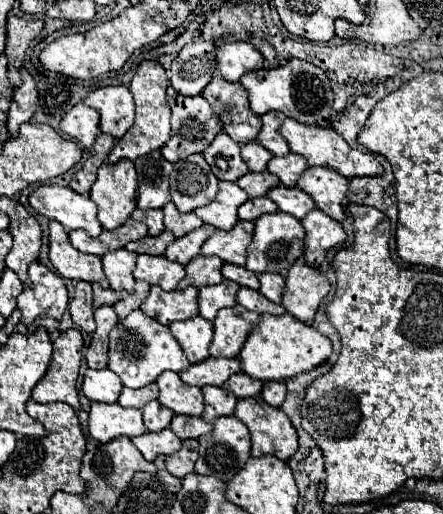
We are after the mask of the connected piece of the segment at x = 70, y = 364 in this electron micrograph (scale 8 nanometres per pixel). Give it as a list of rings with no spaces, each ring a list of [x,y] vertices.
[[[68,329],[60,333],[54,341],[54,353],[46,375],[36,383],[32,391],[32,399],[38,403],[68,403],[78,411],[78,393],[76,379],[82,361],[82,335],[78,329]]]

